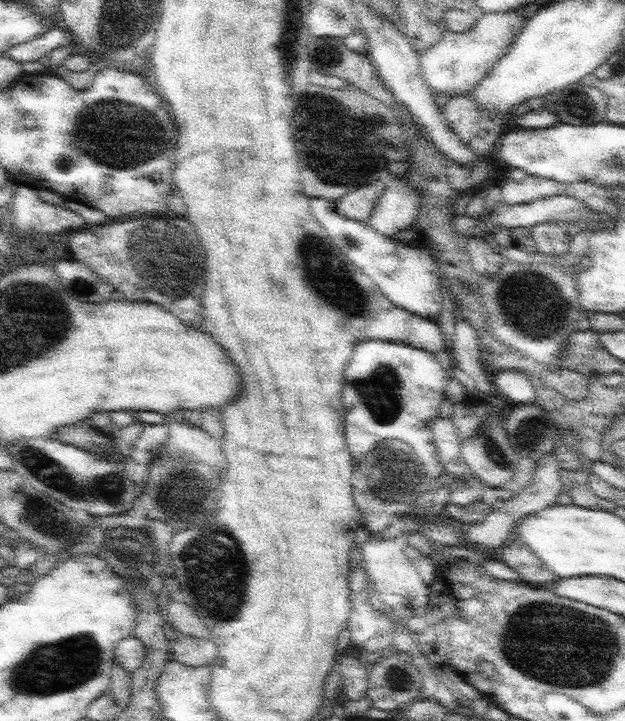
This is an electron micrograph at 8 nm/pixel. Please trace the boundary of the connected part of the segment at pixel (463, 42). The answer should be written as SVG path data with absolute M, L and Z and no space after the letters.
M517 9L482 14L474 27L463 33L446 29L446 33L442 34L438 42L420 55L423 80L430 86L434 95L440 92L454 98L458 94L468 94L474 90L478 82L498 64L498 59L508 51L508 47L524 28L526 18L519 15Z

